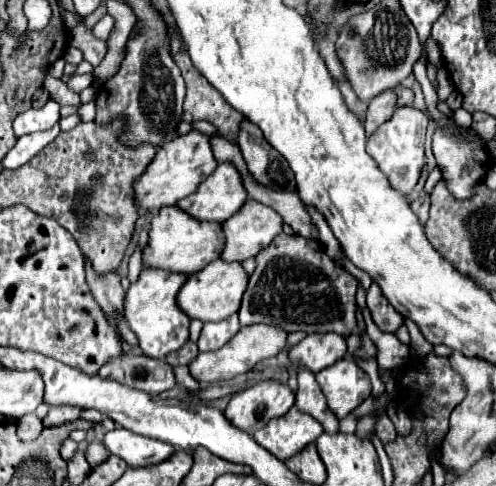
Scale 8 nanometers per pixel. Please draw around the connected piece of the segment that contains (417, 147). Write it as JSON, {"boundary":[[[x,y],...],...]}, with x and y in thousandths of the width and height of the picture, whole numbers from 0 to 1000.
{"boundary":[[[810,218],[794,230],[786,247],[778,247],[746,284],[742,284],[742,317],[758,329],[766,350],[786,370],[790,387],[806,399],[827,399],[847,366],[851,342],[855,342],[855,284],[859,284],[859,235],[851,235],[843,222]]]}

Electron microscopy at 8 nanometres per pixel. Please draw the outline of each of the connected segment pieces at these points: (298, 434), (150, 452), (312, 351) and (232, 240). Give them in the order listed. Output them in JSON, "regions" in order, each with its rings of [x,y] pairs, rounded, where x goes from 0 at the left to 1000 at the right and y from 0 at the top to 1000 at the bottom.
{"regions":[[[[589,835],[577,856],[552,860],[528,885],[520,885],[512,905],[573,951],[629,914],[649,889],[653,881],[625,852]]],[[[234,881],[218,889],[206,909],[226,934],[238,934],[258,951],[258,959],[270,959],[270,963],[323,955],[355,930],[355,922],[335,909],[286,901],[282,893],[270,893],[254,881]]],[[[637,683],[621,687],[605,708],[589,712],[585,741],[589,749],[613,749],[629,765],[645,765],[685,737],[698,733],[698,704],[673,683]]],[[[500,407],[488,432],[452,457],[456,510],[448,535],[488,539],[512,531],[569,481],[569,461],[569,444],[556,432]]]]}

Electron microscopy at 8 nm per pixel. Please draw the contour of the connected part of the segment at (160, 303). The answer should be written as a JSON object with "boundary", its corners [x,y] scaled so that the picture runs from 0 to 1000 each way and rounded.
{"boundary":[[[290,551],[278,580],[254,597],[250,654],[254,654],[258,671],[274,683],[286,724],[302,737],[331,737],[335,728],[367,716],[383,691],[379,687],[383,654],[375,654],[375,646],[367,646],[367,638],[355,621],[363,588],[375,580],[375,572],[379,572],[379,564],[367,564],[367,560]]]}

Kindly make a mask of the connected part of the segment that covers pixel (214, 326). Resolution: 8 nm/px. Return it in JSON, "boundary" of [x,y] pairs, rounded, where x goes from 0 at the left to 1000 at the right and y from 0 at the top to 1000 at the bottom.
{"boundary":[[[468,646],[464,654],[444,658],[444,663],[411,663],[407,687],[399,695],[403,724],[448,716],[480,679],[484,679],[480,646]]]}

